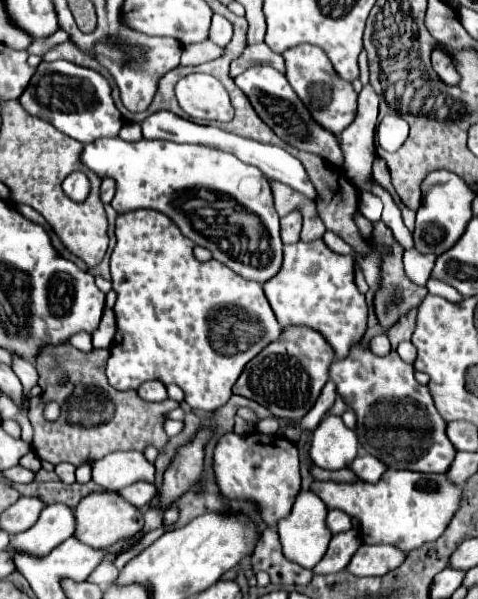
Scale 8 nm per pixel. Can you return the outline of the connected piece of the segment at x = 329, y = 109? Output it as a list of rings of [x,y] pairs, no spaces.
[[[299,45],[293,47],[289,51],[283,53],[285,65],[287,65],[287,81],[293,87],[293,91],[299,95],[299,99],[303,101],[303,105],[307,105],[307,109],[311,111],[311,117],[325,129],[335,133],[335,137],[339,137],[343,133],[343,129],[347,129],[349,123],[353,123],[355,119],[355,111],[357,111],[357,93],[353,89],[351,83],[343,81],[331,61],[327,59],[327,55],[323,51],[319,51],[319,47],[315,45]]]

